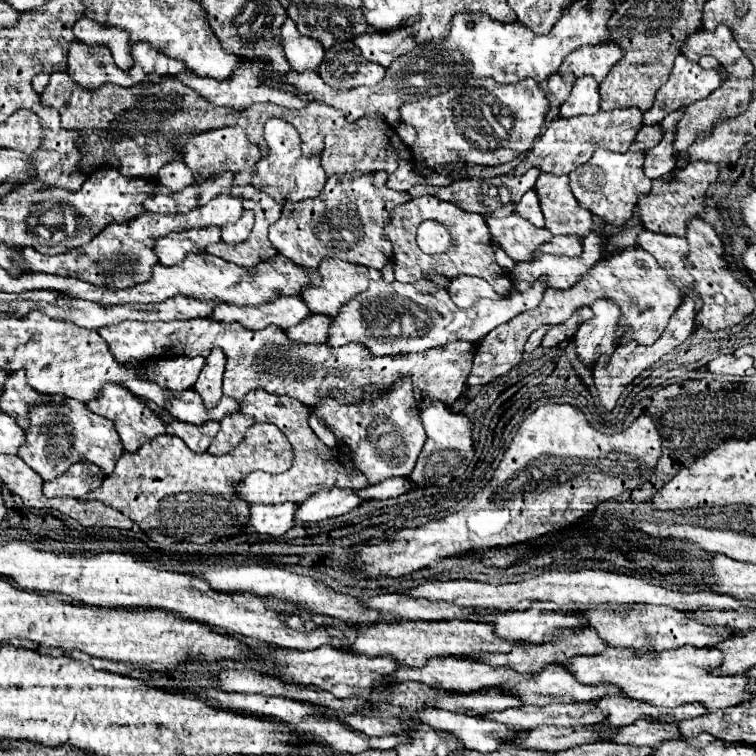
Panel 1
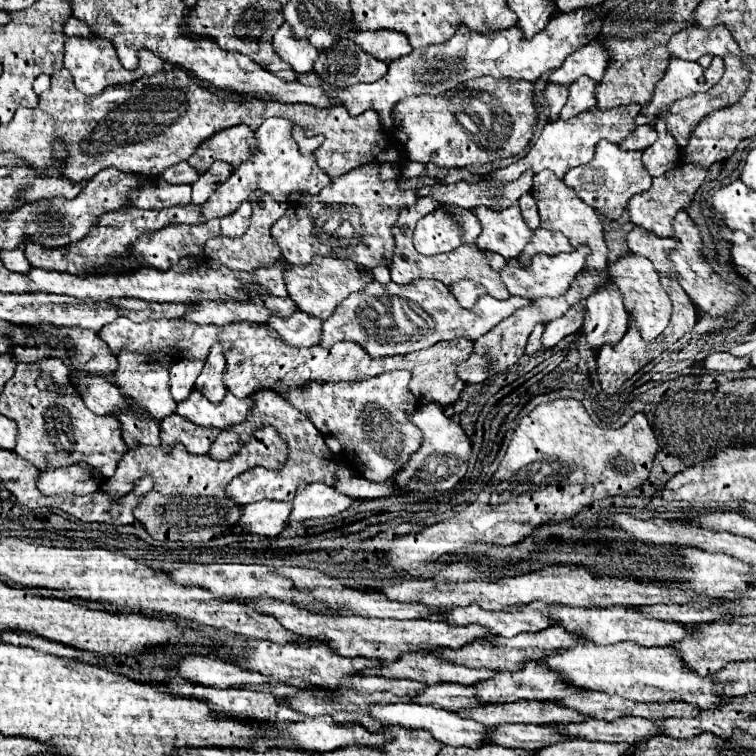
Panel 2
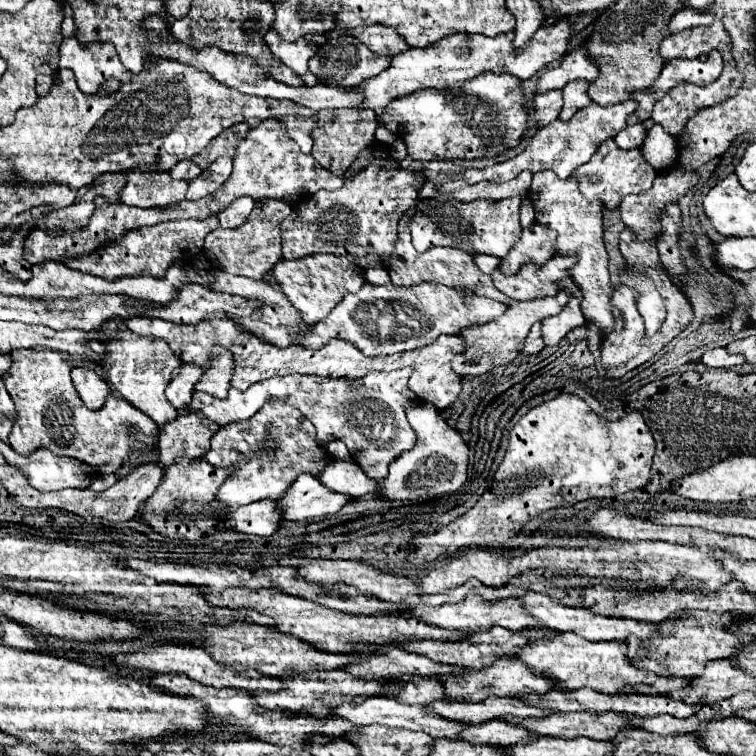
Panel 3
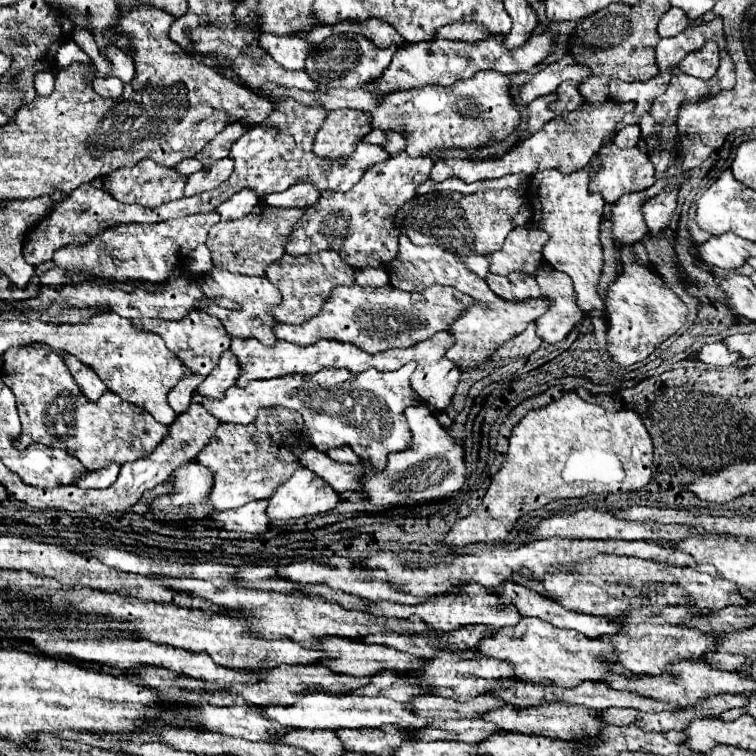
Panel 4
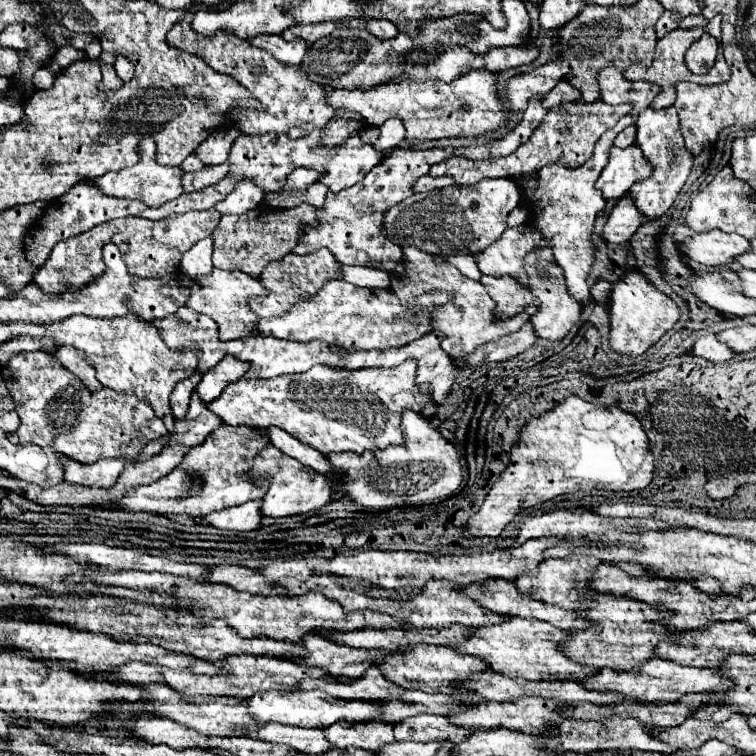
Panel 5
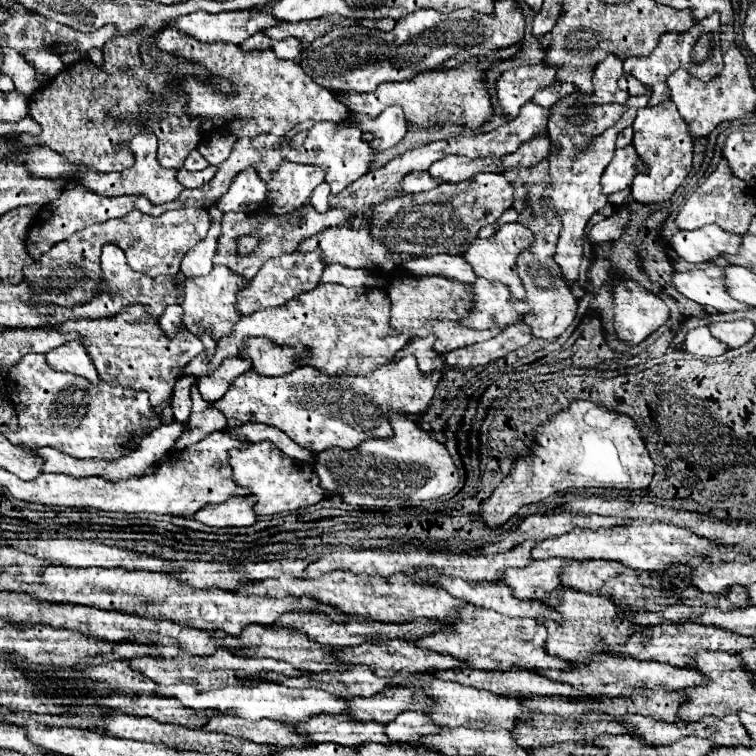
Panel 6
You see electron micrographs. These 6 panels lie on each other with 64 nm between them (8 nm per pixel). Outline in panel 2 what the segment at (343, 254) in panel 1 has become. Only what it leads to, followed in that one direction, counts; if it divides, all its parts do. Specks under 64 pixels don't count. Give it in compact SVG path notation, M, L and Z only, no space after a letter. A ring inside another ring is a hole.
M376 164L354 168L340 178L332 180L332 186L320 194L302 196L288 212L272 226L272 236L278 242L284 260L290 264L308 264L312 256L348 258L366 270L382 264L390 264L394 254L392 228L402 208L418 200L414 190L402 190L400 180L380 180Z

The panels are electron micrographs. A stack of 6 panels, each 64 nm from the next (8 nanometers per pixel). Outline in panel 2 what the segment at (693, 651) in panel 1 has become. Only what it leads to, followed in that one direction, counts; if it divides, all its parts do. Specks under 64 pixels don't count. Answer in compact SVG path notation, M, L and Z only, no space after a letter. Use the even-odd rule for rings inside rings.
M576 642L570 648L562 648L556 654L548 654L540 660L546 668L560 672L574 688L596 690L608 696L630 698L638 702L690 702L702 710L716 708L720 700L720 688L712 684L710 678L700 678L682 666L680 656L670 648L646 648L634 642L618 642L608 646L596 646L592 642Z

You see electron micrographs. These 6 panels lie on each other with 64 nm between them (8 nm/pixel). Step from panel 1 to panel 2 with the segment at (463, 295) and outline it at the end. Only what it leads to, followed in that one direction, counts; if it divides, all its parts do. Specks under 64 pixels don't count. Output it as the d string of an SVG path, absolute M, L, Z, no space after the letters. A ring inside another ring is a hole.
M460 280L460 282L452 284L450 286L450 292L456 296L456 300L458 300L458 304L462 308L472 308L474 302L476 302L476 298L482 296L482 294L486 294L484 292L484 286L482 284L476 284L472 280L466 280L466 282Z

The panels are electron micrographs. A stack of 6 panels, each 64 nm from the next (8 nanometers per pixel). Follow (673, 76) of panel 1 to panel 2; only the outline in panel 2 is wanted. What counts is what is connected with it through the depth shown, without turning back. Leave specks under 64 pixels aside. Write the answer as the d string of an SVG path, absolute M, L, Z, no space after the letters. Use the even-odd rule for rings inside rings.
M714 56L708 68L702 68L698 62L672 58L666 74L660 78L660 84L656 84L654 88L654 98L648 102L648 106L640 110L634 122L650 124L652 120L656 120L656 112L664 112L664 108L668 108L672 100L678 100L680 96L688 96L692 92L708 90L720 80L722 74L724 62L720 56Z

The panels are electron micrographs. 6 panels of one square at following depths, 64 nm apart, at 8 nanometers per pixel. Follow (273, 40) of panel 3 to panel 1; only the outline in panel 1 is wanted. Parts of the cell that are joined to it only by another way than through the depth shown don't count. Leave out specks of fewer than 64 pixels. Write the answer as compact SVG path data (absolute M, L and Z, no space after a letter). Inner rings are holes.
M286 20L282 24L282 34L280 34L280 46L286 54L286 60L296 72L306 72L306 70L316 70L324 58L322 46L308 38L302 36L296 30L296 24L292 20Z

